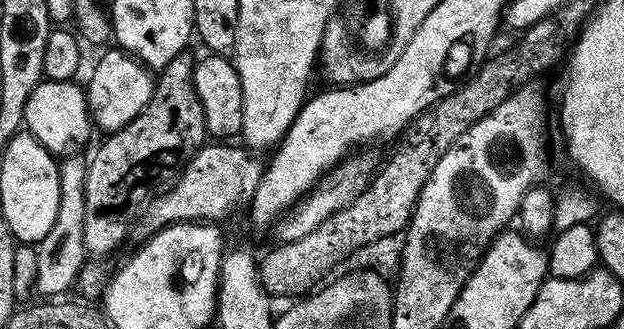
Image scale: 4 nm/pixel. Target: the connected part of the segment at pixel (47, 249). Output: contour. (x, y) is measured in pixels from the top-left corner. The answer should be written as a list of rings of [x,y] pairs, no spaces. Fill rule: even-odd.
[[[68,156],[63,159],[64,162],[58,166],[60,175],[60,203],[58,204],[58,216],[54,220],[54,224],[50,228],[50,232],[46,232],[46,236],[42,236],[40,242],[35,243],[36,255],[38,256],[38,272],[34,283],[35,293],[40,293],[39,297],[44,300],[52,300],[57,296],[64,296],[68,289],[76,282],[76,277],[80,274],[80,269],[84,266],[84,258],[86,259],[86,251],[84,248],[84,188],[86,184],[86,172],[88,171],[88,163],[82,157],[72,158]]]

